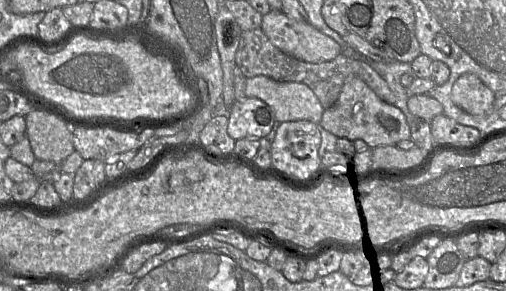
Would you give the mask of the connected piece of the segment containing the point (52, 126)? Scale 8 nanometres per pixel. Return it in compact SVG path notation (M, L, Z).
M32 109L25 120L26 136L36 159L60 166L75 151L72 128L56 115Z

